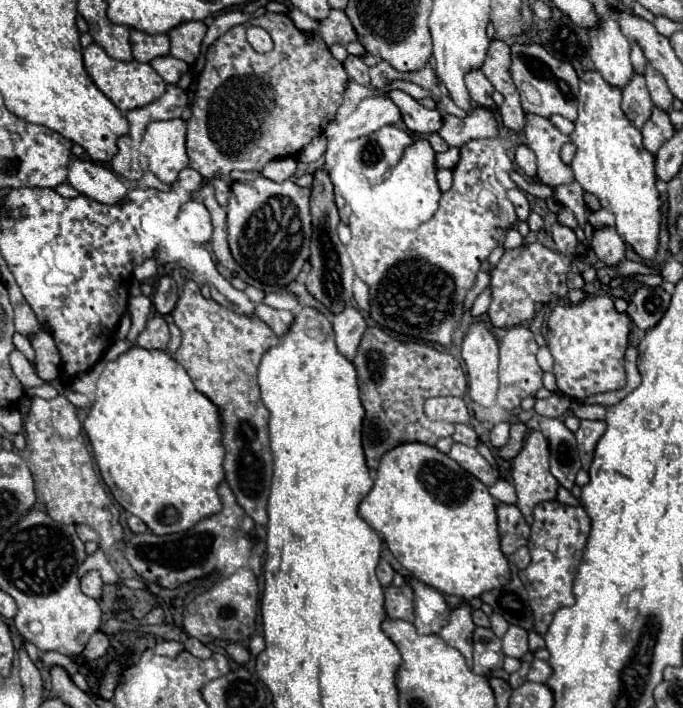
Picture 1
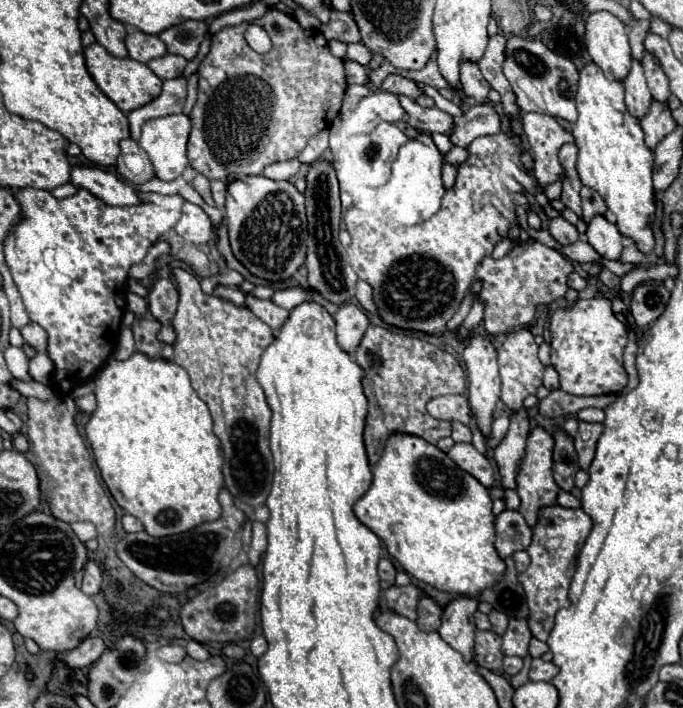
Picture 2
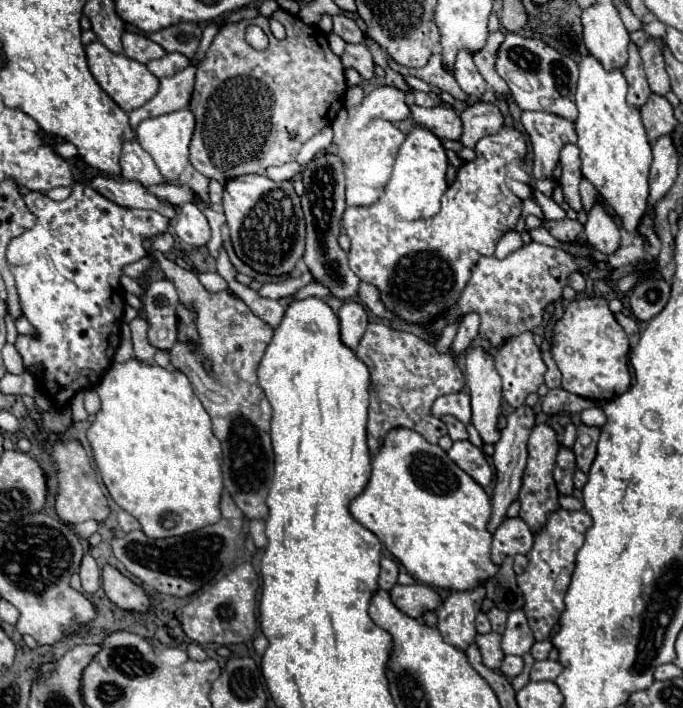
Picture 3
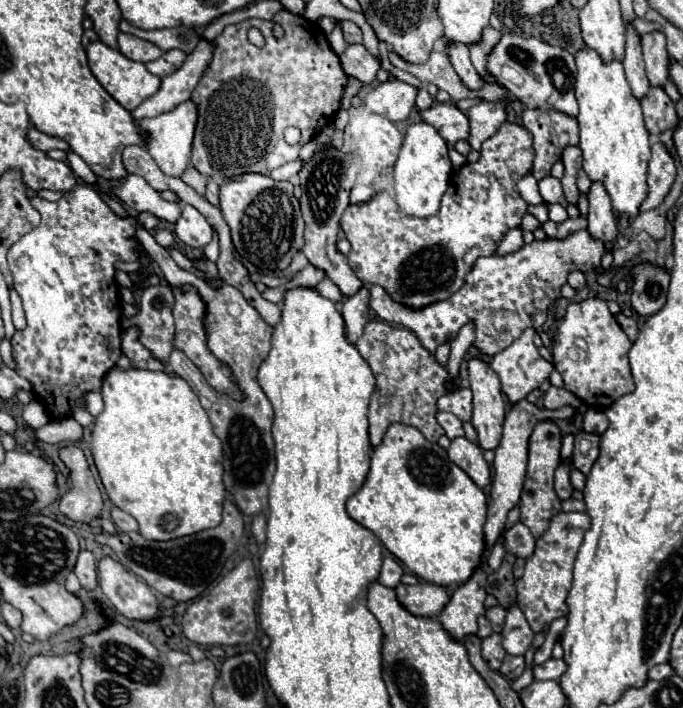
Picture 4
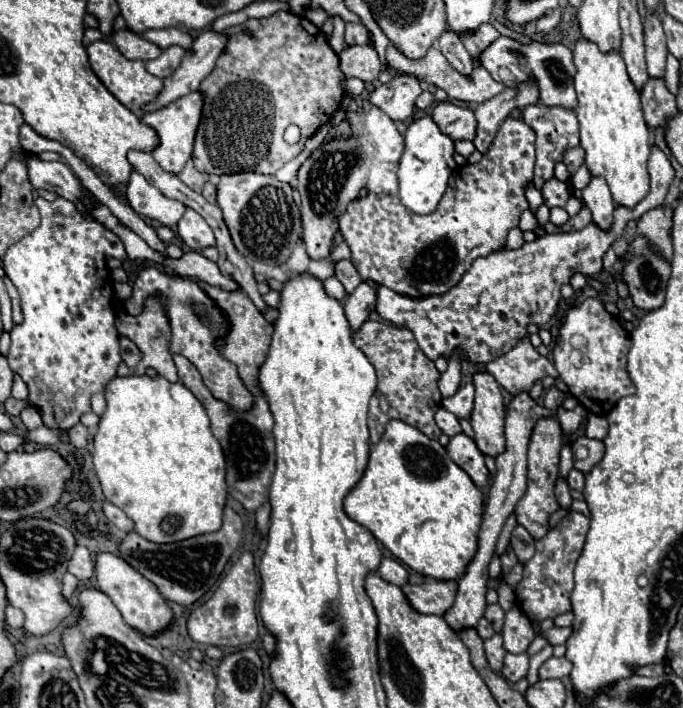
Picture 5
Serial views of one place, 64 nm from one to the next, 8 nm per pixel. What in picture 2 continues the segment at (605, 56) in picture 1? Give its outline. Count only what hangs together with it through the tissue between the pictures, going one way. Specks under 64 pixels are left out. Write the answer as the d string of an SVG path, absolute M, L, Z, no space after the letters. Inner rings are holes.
M610 12L586 14L586 48L592 60L610 80L622 80L628 74L632 56L626 26Z

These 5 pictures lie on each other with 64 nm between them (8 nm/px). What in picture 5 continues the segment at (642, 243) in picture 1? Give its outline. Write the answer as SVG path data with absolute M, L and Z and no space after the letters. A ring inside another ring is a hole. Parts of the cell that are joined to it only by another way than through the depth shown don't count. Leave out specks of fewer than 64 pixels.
M580 38L574 46L574 64L578 68L574 76L574 86L578 94L578 122L580 122L580 146L586 150L586 166L592 176L604 176L610 192L614 196L616 204L622 204L626 208L634 208L650 190L650 176L648 176L648 156L650 156L650 132L648 124L642 114L640 106L640 94L636 86L632 84L626 64L622 60L622 54L612 50L612 52L600 52L596 44L592 44L586 38Z

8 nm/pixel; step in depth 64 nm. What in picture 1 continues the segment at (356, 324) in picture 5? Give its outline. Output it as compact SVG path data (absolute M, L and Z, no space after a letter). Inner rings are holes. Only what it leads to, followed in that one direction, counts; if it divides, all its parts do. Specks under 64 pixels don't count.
M348 306L340 314L332 316L332 324L334 324L334 332L336 332L338 350L348 360L352 360L358 350L358 344L362 340L362 334L366 330L366 320L362 318L362 314L356 308Z

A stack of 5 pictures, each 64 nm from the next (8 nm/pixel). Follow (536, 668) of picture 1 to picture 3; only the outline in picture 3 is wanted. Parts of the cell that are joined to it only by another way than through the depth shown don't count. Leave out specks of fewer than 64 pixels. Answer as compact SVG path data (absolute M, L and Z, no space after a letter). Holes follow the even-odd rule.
M542 660L542 662L534 662L530 678L532 680L556 680L556 676L564 670L564 666L560 662L554 660Z

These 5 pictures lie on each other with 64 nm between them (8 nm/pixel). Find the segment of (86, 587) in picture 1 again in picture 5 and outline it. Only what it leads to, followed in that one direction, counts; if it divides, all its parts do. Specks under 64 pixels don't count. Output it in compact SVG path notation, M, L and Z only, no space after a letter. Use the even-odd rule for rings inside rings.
M76 546L72 558L68 560L68 572L74 574L78 580L90 580L94 574L94 562L92 554L86 546Z

